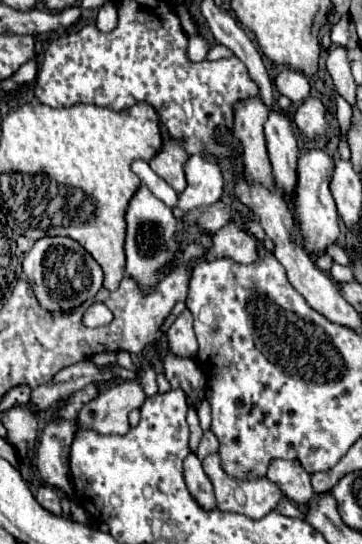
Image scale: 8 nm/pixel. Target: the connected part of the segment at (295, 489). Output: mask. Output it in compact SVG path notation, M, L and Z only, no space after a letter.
M273 459L267 477L279 485L279 489L297 505L307 505L313 499L311 475L301 467L299 461Z

